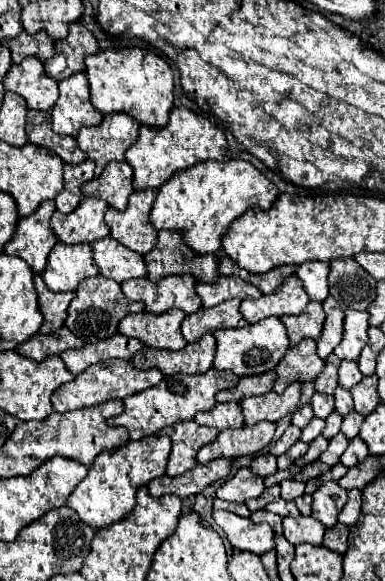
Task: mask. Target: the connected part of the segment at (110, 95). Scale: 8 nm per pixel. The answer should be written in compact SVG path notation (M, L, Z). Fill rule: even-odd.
M108 48L86 56L86 76L90 82L92 104L102 114L124 112L146 126L164 126L174 100L174 78L170 64L142 48Z

